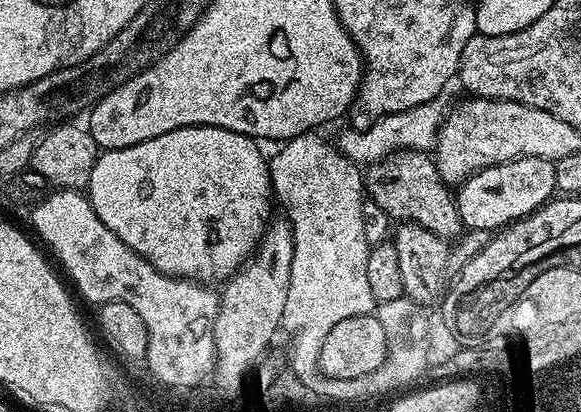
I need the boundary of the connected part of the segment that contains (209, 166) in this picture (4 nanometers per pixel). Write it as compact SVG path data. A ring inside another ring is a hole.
M178 128L169 130L169 134L157 134L157 138L149 138L149 142L137 142L137 146L125 146L124 148L109 148L100 151L97 162L93 166L93 174L89 178L85 189L85 195L91 201L93 210L129 250L141 254L157 271L167 276L180 276L186 280L198 280L200 284L214 285L214 280L226 282L255 255L255 249L259 246L259 240L263 231L272 219L271 202L273 193L271 187L268 157L263 157L263 152L258 143L245 134L237 134L233 130L224 128Z

